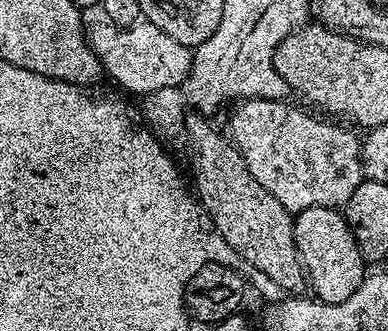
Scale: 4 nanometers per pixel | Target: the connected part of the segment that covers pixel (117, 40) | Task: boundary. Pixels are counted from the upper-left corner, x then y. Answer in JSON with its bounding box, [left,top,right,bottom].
[89,21,192,97]

